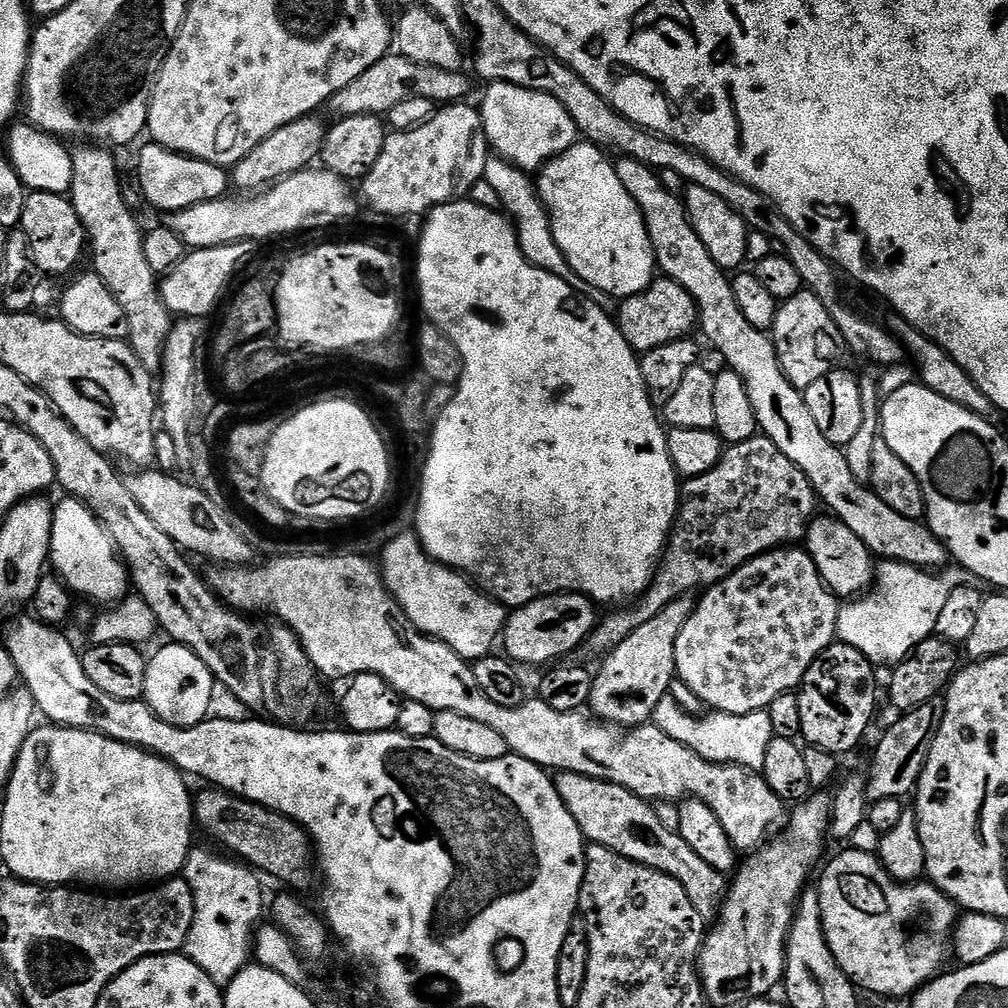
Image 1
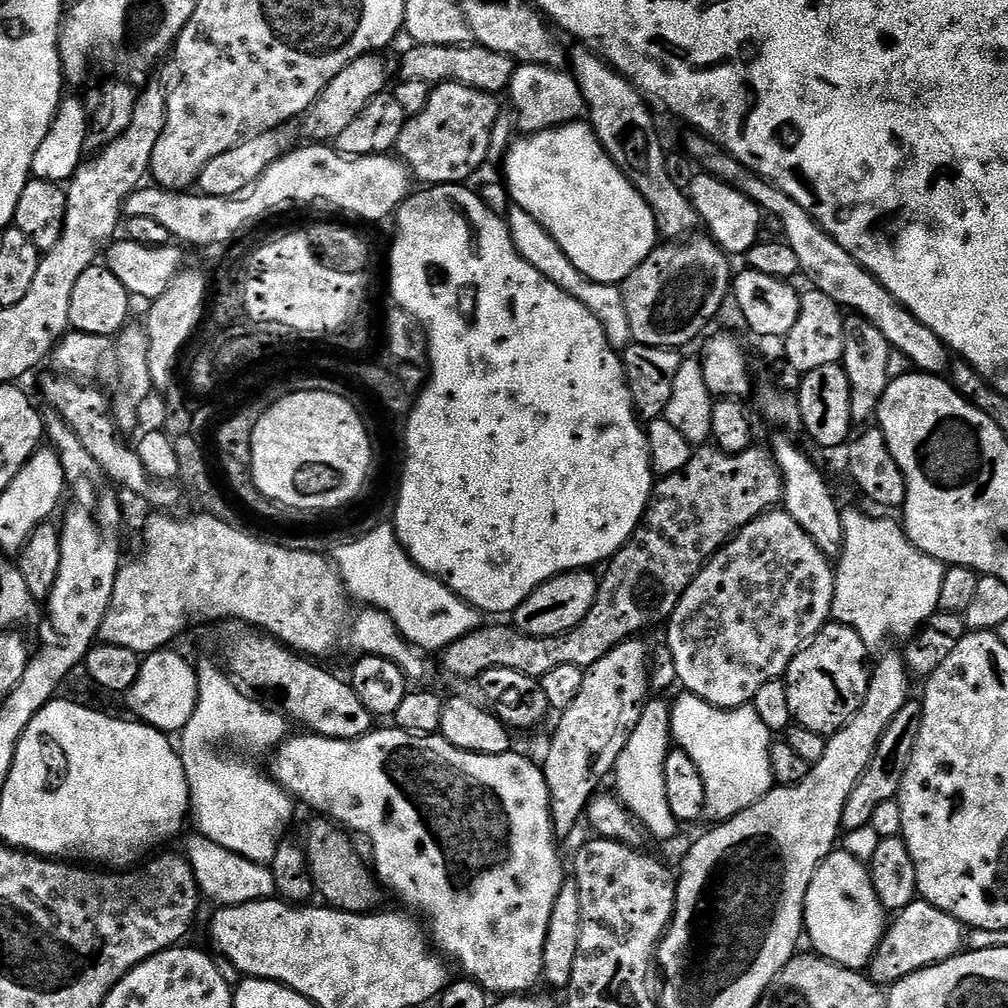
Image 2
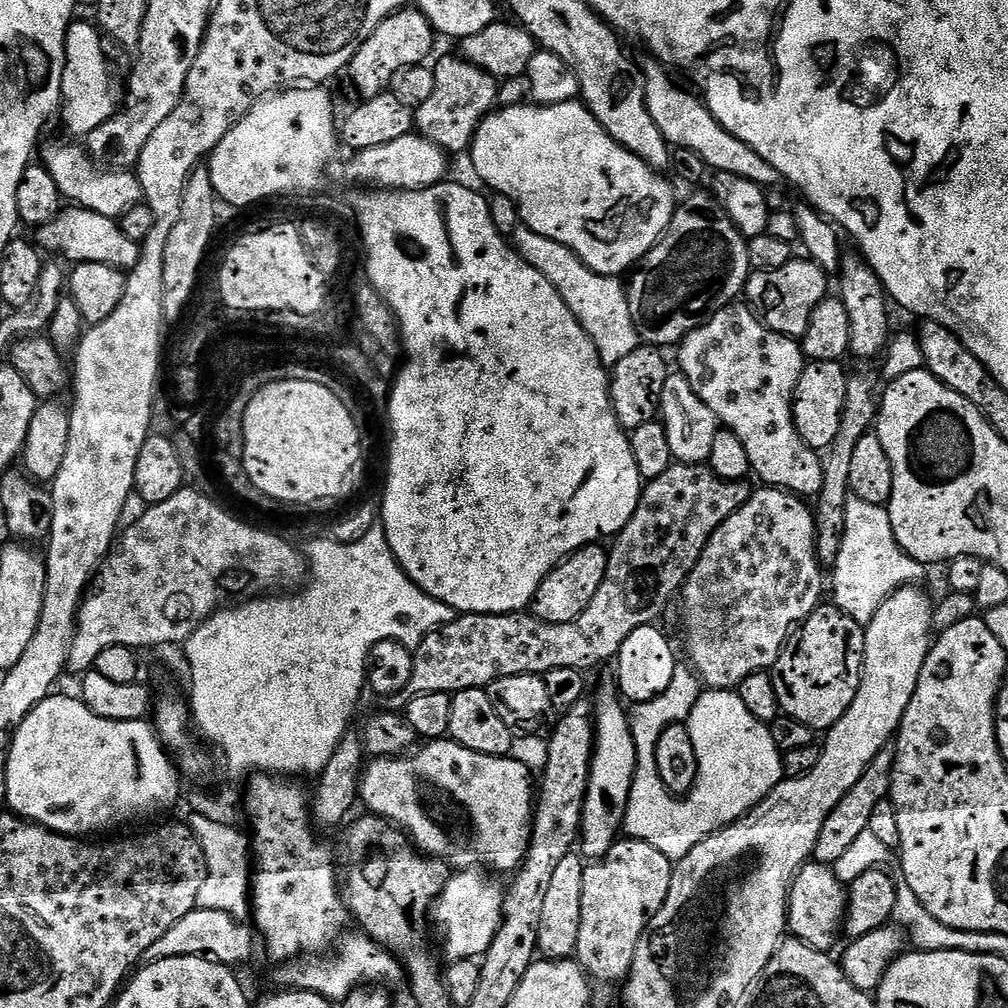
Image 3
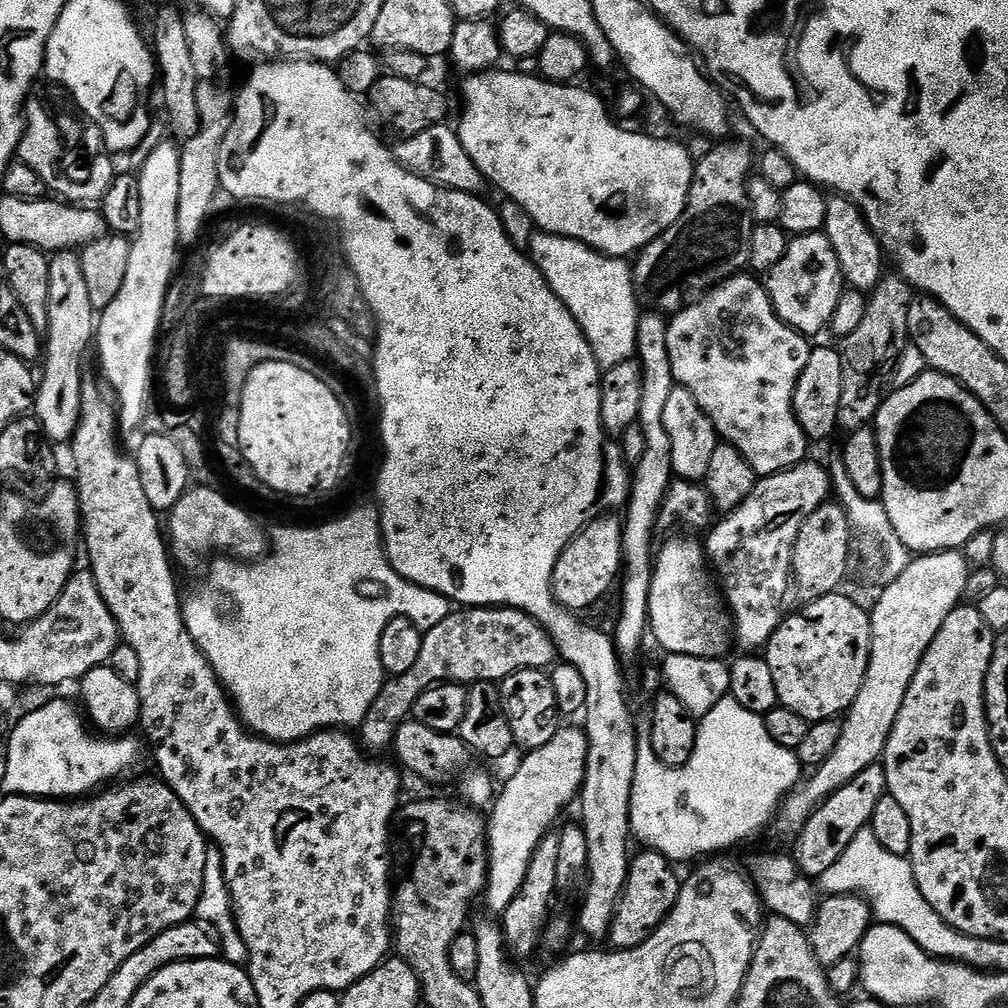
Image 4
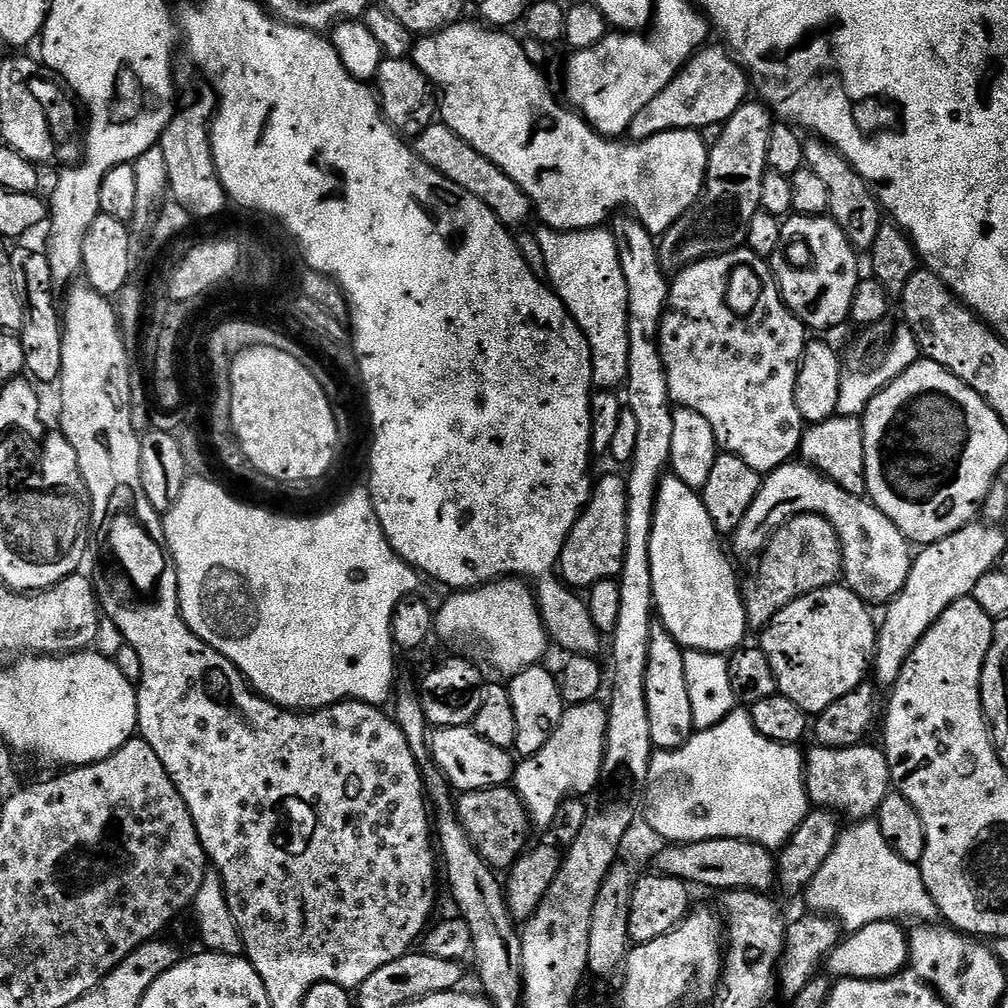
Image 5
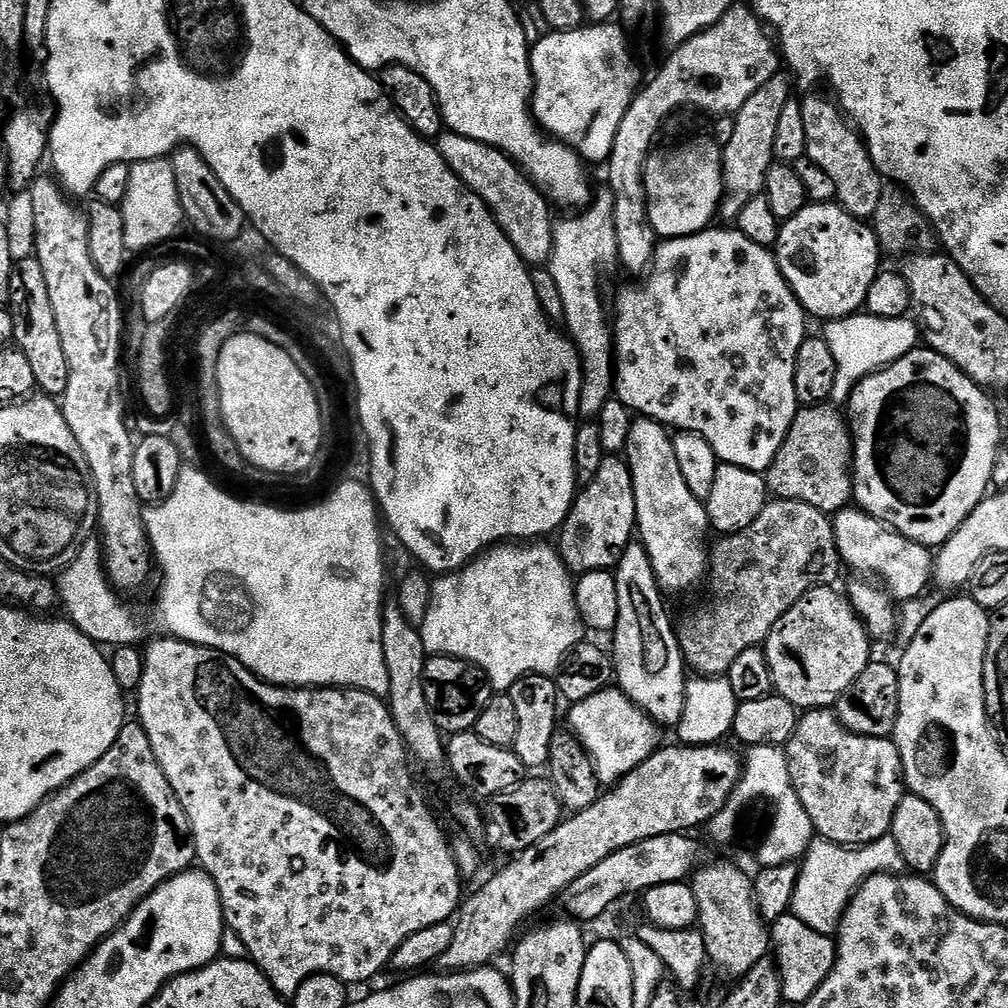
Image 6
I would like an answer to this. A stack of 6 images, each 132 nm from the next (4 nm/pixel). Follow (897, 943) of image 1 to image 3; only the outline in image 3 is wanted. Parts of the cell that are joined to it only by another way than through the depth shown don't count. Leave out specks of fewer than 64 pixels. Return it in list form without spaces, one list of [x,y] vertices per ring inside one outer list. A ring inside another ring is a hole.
[[[809,862],[799,870],[788,895],[788,932],[795,939],[812,948],[832,950],[836,935],[844,927],[844,913],[848,911],[848,894],[845,885],[829,865]]]

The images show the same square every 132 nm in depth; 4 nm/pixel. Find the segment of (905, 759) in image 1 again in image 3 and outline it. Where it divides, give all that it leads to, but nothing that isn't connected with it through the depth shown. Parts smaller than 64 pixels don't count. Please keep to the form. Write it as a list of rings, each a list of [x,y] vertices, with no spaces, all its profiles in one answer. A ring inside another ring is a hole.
[[[892,746],[882,749],[874,758],[874,762],[868,764],[868,769],[862,774],[862,778],[854,782],[854,786],[842,798],[842,802],[838,802],[838,806],[834,806],[826,822],[822,822],[822,834],[818,834],[814,853],[815,863],[834,866],[838,858],[842,858],[843,852],[858,838],[858,834],[868,831],[868,823],[874,814],[874,809],[878,807],[878,802],[889,799],[895,765],[896,750]]]

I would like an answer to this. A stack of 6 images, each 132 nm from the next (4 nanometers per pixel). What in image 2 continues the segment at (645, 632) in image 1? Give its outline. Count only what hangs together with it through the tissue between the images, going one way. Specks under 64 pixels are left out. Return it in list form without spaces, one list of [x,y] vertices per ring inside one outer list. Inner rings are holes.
[[[633,638],[623,640],[610,654],[598,658],[584,673],[582,686],[578,689],[578,695],[570,706],[566,706],[559,713],[560,721],[552,732],[552,741],[548,744],[548,753],[542,759],[544,777],[548,787],[550,810],[552,811],[552,830],[557,837],[568,836],[580,820],[585,819],[588,803],[593,796],[601,791],[600,783],[613,775],[613,768],[618,762],[618,756],[630,740],[630,734],[638,725],[645,704],[650,699],[649,671],[650,671],[650,648],[643,644],[643,639]]]

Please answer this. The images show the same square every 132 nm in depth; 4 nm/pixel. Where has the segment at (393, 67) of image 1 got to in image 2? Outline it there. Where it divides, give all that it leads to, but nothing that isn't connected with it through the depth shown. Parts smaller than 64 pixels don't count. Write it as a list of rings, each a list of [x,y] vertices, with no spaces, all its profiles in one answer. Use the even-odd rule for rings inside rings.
[[[475,42],[467,46],[463,44],[451,44],[450,46],[416,44],[401,58],[398,76],[400,80],[417,80],[433,86],[465,84],[483,92],[504,94],[507,93],[517,67],[516,61],[511,60],[506,54],[498,54],[489,48],[482,48]]]

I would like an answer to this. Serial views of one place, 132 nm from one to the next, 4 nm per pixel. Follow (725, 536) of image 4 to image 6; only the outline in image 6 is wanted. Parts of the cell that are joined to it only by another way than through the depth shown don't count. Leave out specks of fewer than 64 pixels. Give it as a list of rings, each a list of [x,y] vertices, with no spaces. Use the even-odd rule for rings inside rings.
[[[849,506],[843,512],[835,513],[832,529],[836,535],[841,561],[847,567],[849,564],[856,574],[871,574],[875,577],[893,601],[916,600],[927,590],[928,583],[930,585],[933,583],[933,549],[906,538],[901,532],[895,532],[881,520],[861,512],[859,507]]]

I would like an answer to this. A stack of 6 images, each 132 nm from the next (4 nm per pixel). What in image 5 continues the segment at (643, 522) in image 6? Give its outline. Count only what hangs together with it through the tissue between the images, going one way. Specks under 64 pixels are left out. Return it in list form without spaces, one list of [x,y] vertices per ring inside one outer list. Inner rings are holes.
[[[671,474],[665,475],[664,479],[660,482],[660,489],[656,495],[656,505],[654,506],[654,514],[652,517],[654,518],[654,526],[650,534],[650,574],[654,582],[654,612],[658,617],[659,623],[674,637],[677,644],[685,650],[692,649],[694,651],[721,654],[731,654],[737,651],[745,643],[744,635],[749,635],[750,632],[748,615],[744,610],[742,584],[736,581],[736,572],[732,569],[732,564],[728,561],[727,554],[720,549],[722,534],[716,529],[714,522],[710,522],[710,514],[706,514],[703,495],[697,489],[686,486],[686,482],[682,482],[678,477]]]

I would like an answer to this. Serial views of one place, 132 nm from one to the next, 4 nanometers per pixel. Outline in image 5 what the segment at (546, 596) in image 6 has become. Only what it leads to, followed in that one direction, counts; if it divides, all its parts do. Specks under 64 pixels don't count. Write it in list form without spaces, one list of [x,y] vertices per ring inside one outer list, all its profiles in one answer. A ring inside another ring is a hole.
[[[516,578],[494,580],[480,588],[457,591],[434,612],[434,632],[446,643],[461,640],[480,644],[484,656],[504,675],[511,678],[527,668],[535,668],[550,649],[548,632],[540,617],[533,589]]]

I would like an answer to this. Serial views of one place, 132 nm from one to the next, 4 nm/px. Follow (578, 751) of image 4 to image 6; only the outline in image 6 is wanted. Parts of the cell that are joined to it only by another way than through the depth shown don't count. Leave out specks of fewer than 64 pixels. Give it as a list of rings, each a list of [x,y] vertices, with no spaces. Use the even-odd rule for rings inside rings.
[[[619,687],[604,688],[598,694],[571,705],[567,710],[567,727],[576,733],[580,743],[588,751],[601,785],[615,784],[661,747],[661,725],[651,720]]]

